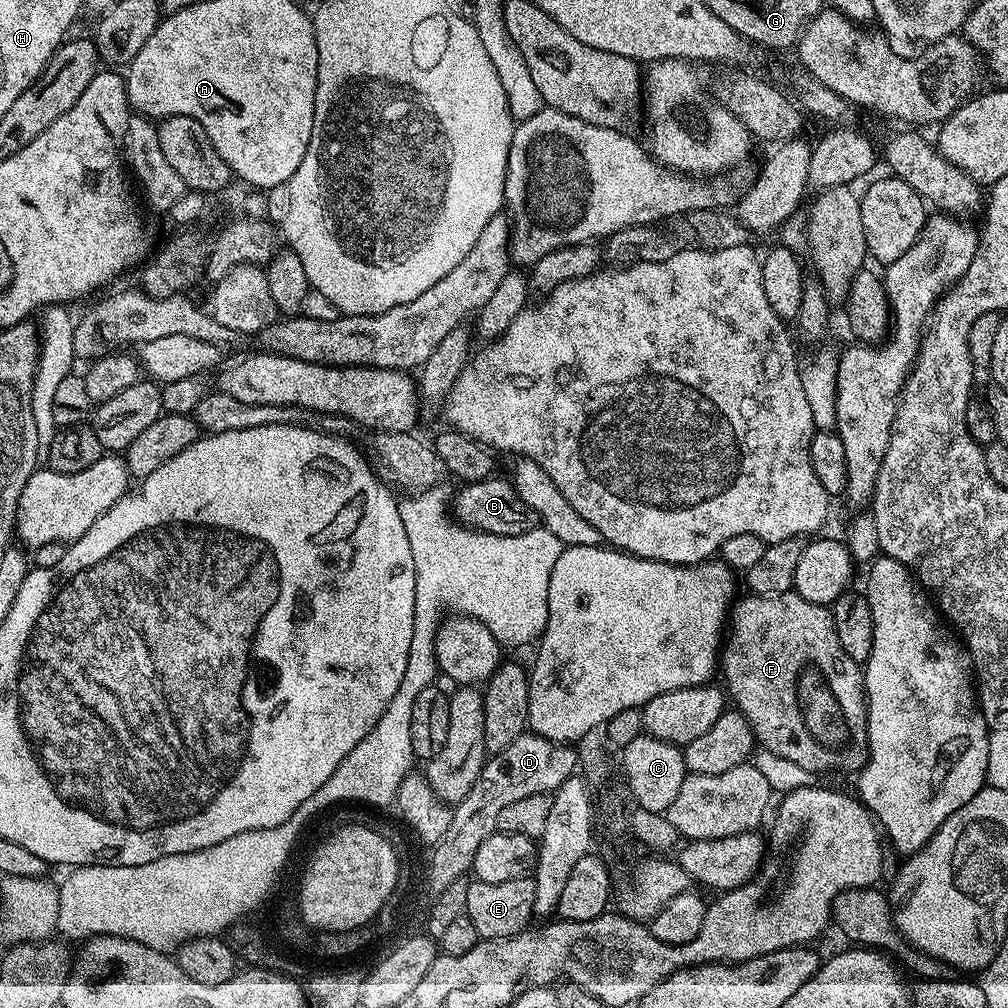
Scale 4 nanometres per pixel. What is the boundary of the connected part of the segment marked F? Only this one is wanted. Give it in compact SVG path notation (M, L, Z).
M795 590L773 596L748 594L745 597L740 605L737 603L731 609L730 631L718 656L718 668L722 676L724 672L723 683L726 685L727 695L731 699L732 696L736 699L735 707L750 722L752 733L756 735L757 745L769 748L774 754L802 766L802 770L823 774L823 772L836 772L841 768L844 772L852 772L851 774L859 773L868 760L868 705L864 699L864 673L861 665L856 664L854 658L846 654L846 650L842 650L842 645L838 642L838 634L834 630L831 611L825 605L806 602L806 598L799 596Z

